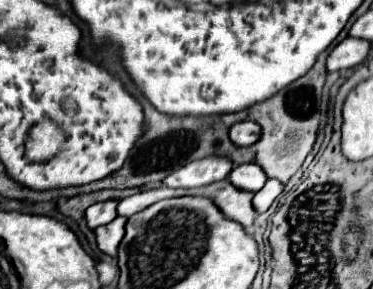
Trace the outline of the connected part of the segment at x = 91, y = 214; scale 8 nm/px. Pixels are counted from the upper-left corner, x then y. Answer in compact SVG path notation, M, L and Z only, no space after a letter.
M106 200L106 202L96 202L86 210L86 220L90 228L98 228L102 224L108 224L112 218L116 218L116 204L118 200Z

